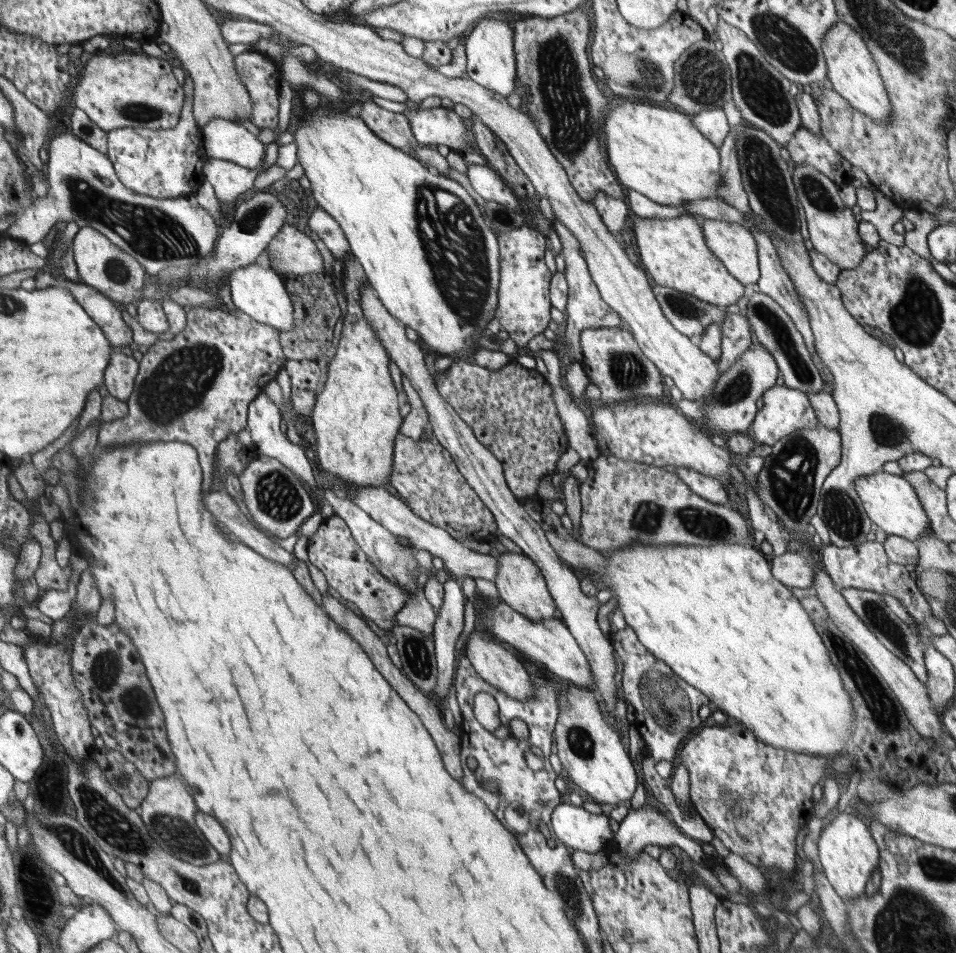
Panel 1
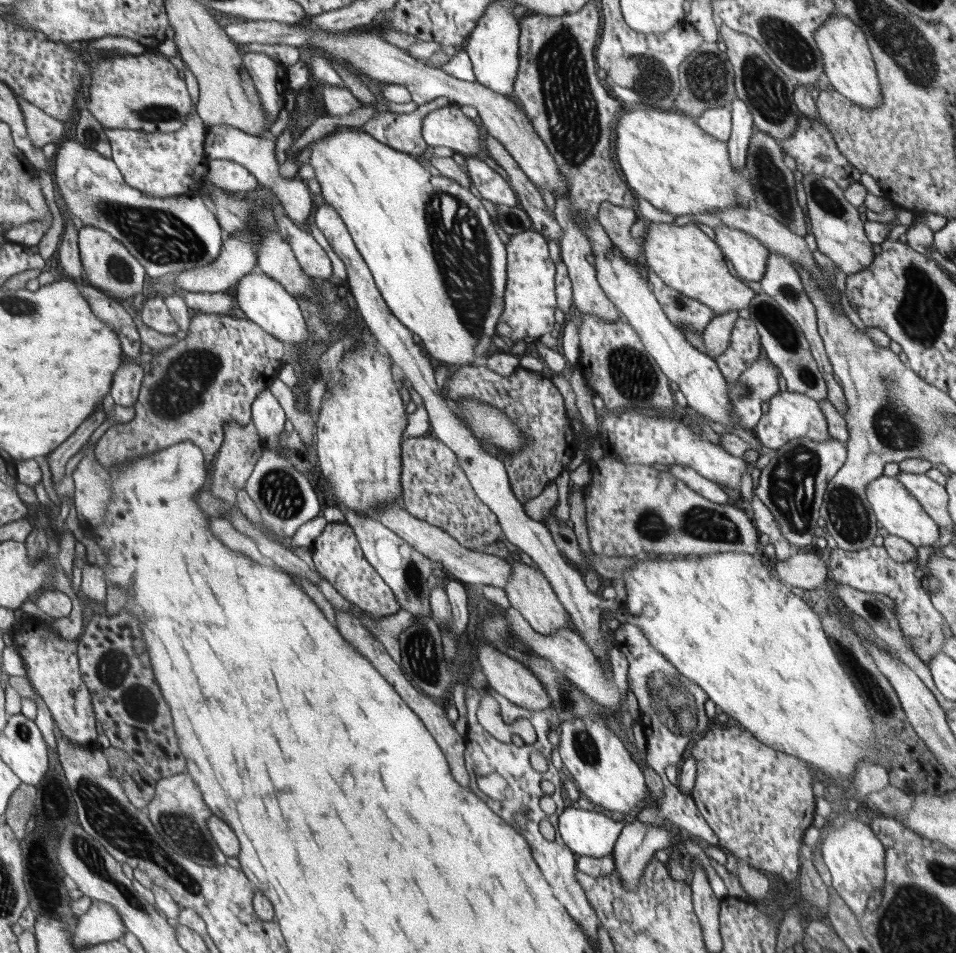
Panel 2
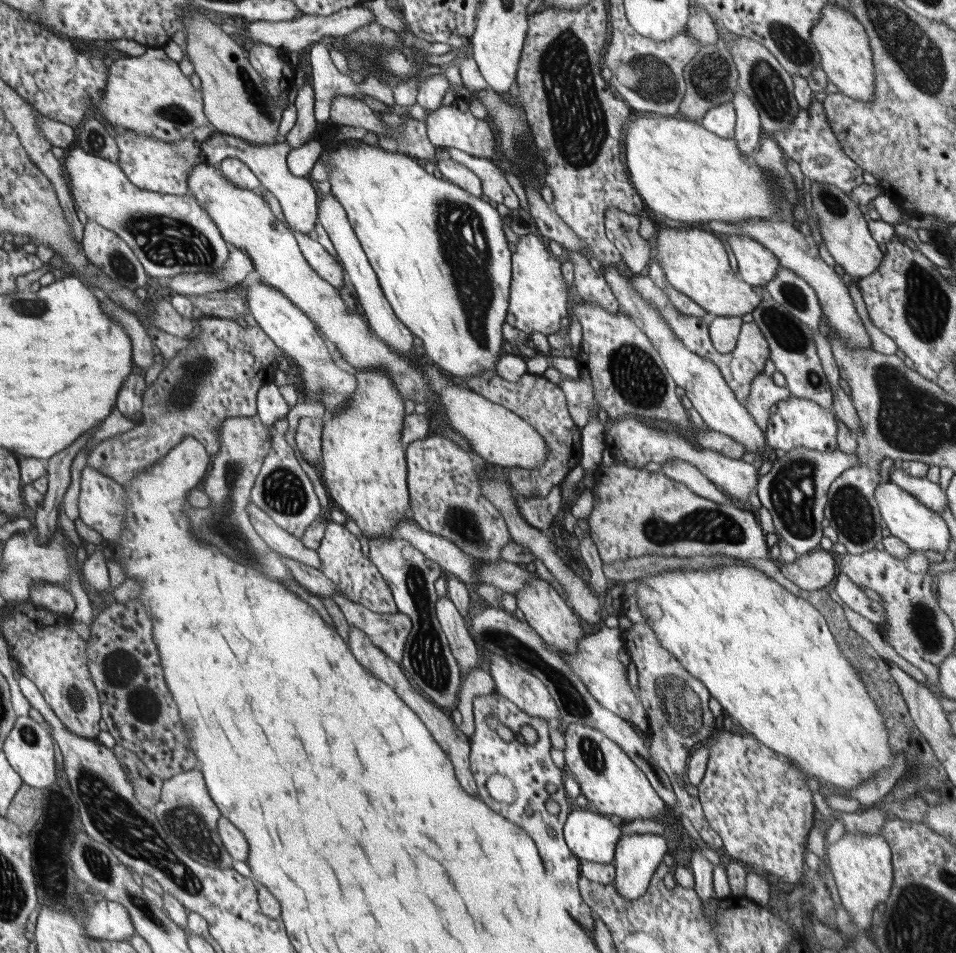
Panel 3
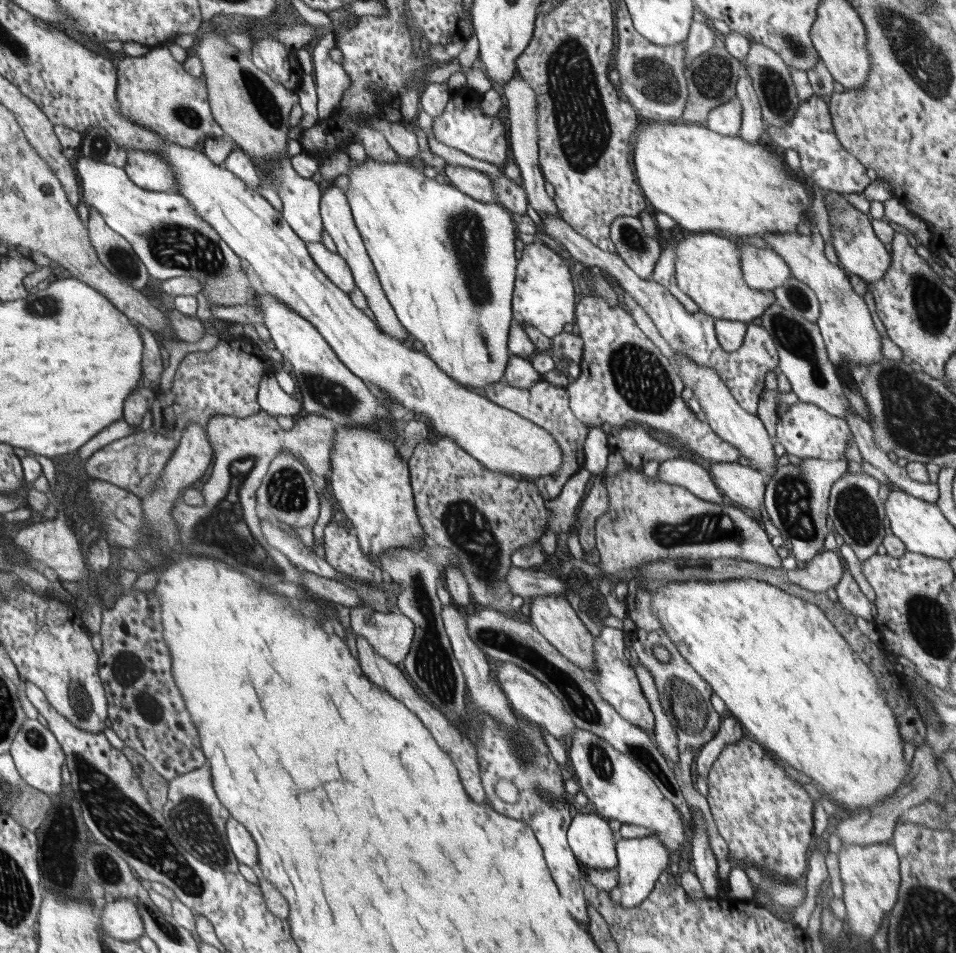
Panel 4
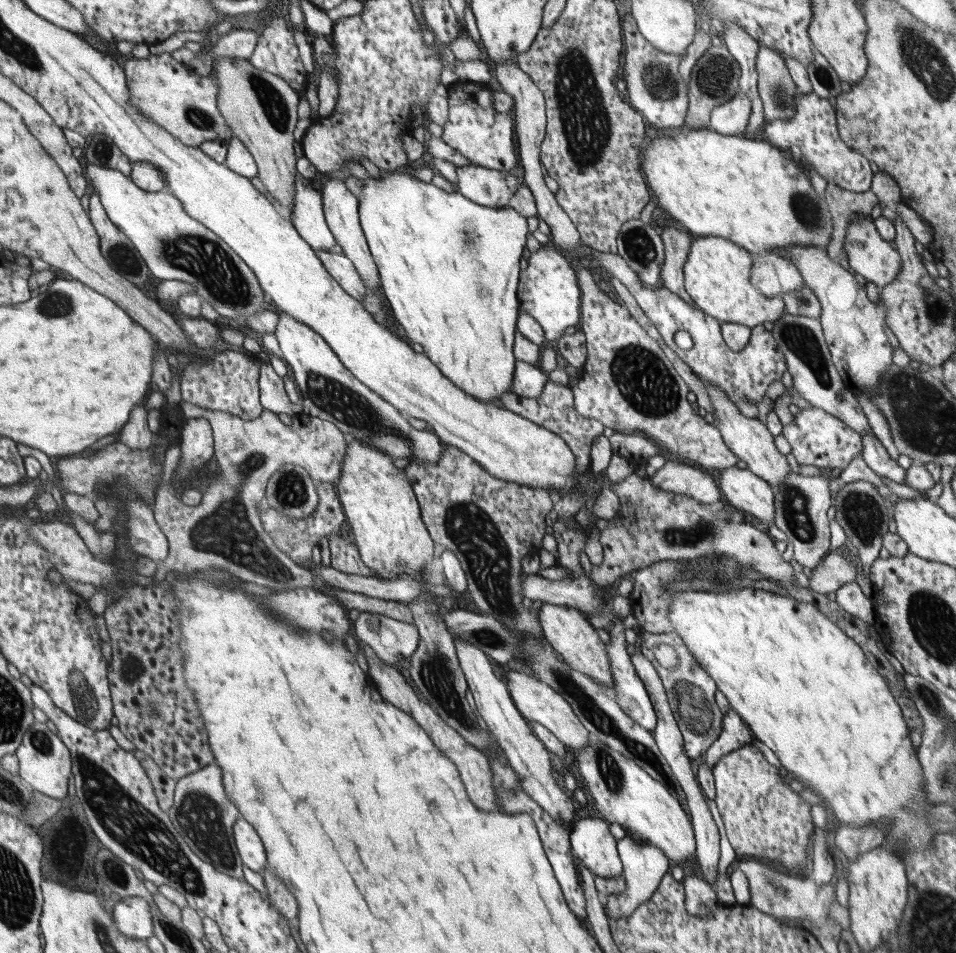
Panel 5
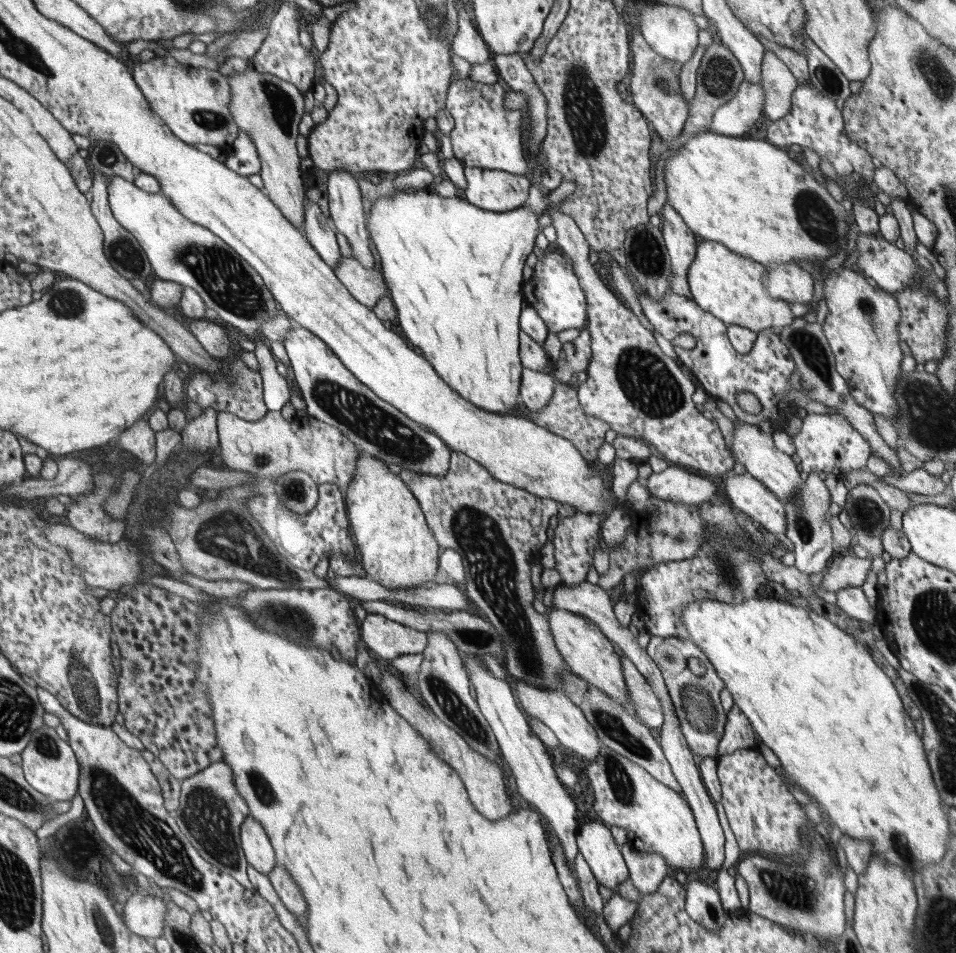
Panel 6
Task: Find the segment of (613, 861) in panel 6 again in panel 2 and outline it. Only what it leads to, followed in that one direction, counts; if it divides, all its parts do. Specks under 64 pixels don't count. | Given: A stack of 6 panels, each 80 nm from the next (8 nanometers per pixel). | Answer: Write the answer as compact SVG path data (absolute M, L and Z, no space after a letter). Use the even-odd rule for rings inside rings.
M641 800L636 808L632 808L628 815L626 814L622 822L615 822L608 813L598 810L580 809L578 806L568 806L564 810L558 812L558 827L553 833L561 836L564 844L571 847L579 856L591 856L592 858L600 858L607 854L612 855L615 850L615 842L619 838L619 834L623 831L624 826L634 822L644 808L644 801Z

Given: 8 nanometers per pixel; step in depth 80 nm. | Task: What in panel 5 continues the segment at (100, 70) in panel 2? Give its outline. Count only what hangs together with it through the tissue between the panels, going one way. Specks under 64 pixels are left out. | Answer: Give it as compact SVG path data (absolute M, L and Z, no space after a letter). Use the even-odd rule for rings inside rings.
M166 52L160 55L150 54L147 59L134 58L126 61L124 64L124 74L131 90L129 101L136 105L139 111L145 114L145 117L156 121L184 144L198 147L203 142L212 140L226 143L234 137L233 130L228 126L227 120L219 109L220 90L216 88L212 76L198 76L194 70L188 70L185 64L180 64L170 53Z

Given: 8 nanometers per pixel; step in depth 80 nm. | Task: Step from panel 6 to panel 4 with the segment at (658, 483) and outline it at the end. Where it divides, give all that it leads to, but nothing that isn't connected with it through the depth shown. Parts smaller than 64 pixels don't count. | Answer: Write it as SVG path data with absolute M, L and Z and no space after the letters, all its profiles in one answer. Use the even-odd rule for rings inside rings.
M676 457L661 462L655 478L668 484L683 486L706 502L719 505L727 503L727 499L722 498L720 490L714 486L714 479L710 478L710 473L706 472L702 465L688 458Z

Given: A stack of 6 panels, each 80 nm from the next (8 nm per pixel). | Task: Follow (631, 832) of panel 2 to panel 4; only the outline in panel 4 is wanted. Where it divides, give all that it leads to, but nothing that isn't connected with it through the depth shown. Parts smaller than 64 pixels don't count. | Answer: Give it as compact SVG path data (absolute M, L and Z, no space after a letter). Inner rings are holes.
M655 835L642 838L619 838L615 844L615 849L618 851L619 859L616 868L619 874L619 883L609 893L609 898L618 902L620 906L632 908L648 899L660 873L669 867L671 862L669 850L662 842L659 842Z

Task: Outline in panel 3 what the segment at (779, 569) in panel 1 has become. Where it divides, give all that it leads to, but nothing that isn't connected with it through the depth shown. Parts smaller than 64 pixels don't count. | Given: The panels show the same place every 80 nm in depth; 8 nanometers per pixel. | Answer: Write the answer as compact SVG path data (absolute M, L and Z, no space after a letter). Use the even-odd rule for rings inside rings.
M817 549L780 567L782 574L805 591L814 591L828 586L837 576L834 556L828 551Z

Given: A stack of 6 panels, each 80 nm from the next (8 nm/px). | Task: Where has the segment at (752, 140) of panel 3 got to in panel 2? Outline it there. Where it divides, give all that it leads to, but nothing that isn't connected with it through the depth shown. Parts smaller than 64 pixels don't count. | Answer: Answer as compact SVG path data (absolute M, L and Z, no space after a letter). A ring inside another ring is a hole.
M740 97L735 98L731 103L731 135L727 140L727 149L732 166L736 170L745 168L749 142L755 133L754 117L745 102Z

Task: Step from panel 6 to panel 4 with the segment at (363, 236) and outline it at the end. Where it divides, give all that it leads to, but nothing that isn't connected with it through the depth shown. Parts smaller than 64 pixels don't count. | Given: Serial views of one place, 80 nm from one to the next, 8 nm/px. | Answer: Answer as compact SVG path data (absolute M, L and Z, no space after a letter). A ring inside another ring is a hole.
M329 184L323 191L320 201L320 212L323 222L323 227L330 235L333 242L337 246L337 253L345 258L345 261L350 267L350 272L354 275L354 284L364 294L368 308L370 308L371 316L376 318L376 322L383 330L384 334L398 340L398 342L405 342L409 337L408 330L404 328L397 318L391 303L387 300L379 276L375 272L375 266L367 253L364 241L362 240L360 231L355 223L355 218L352 214L352 209L346 196L346 193L338 186Z

